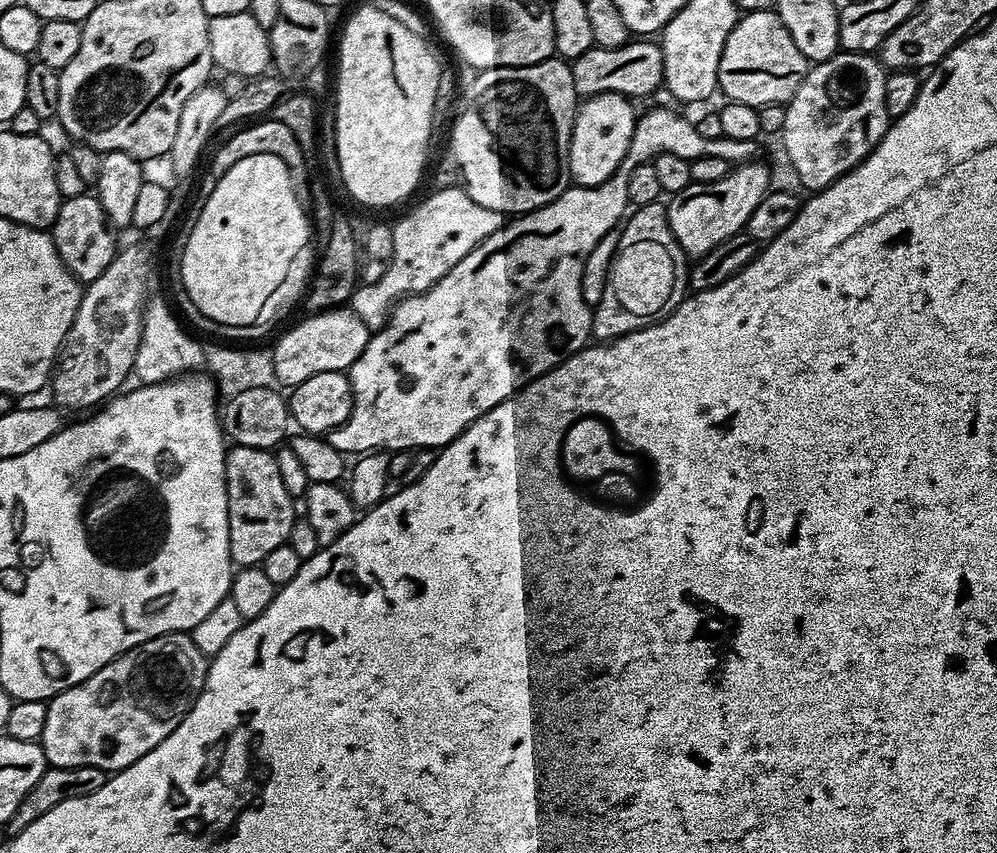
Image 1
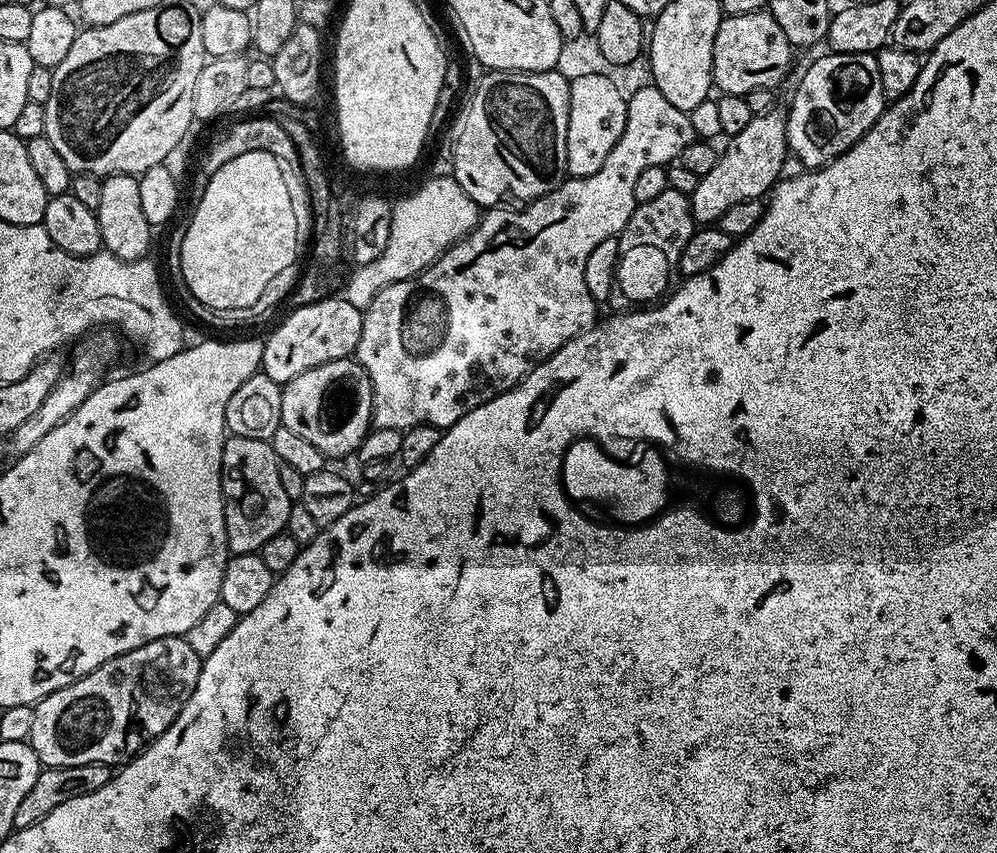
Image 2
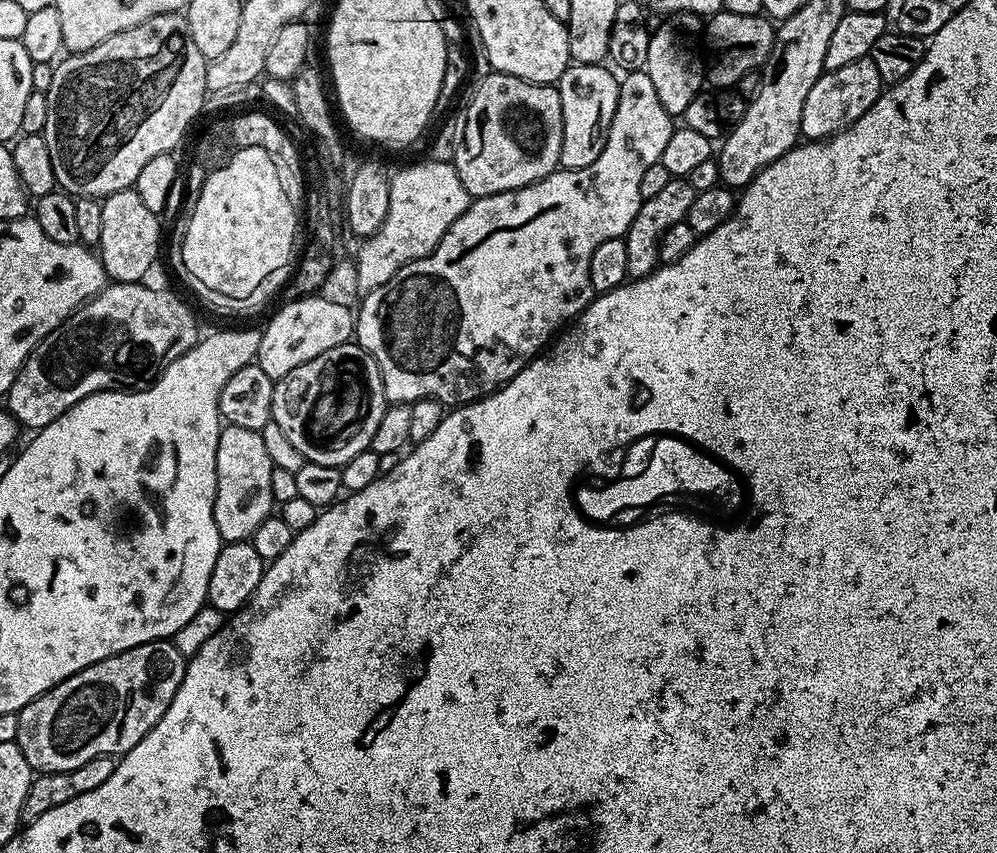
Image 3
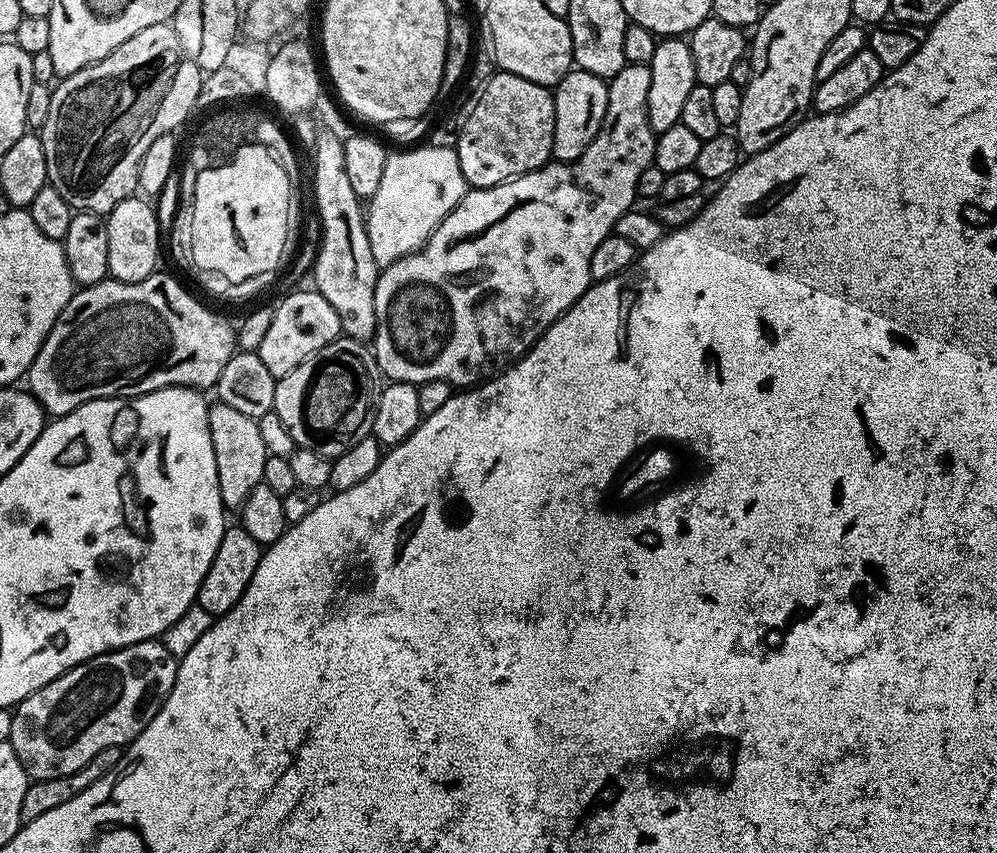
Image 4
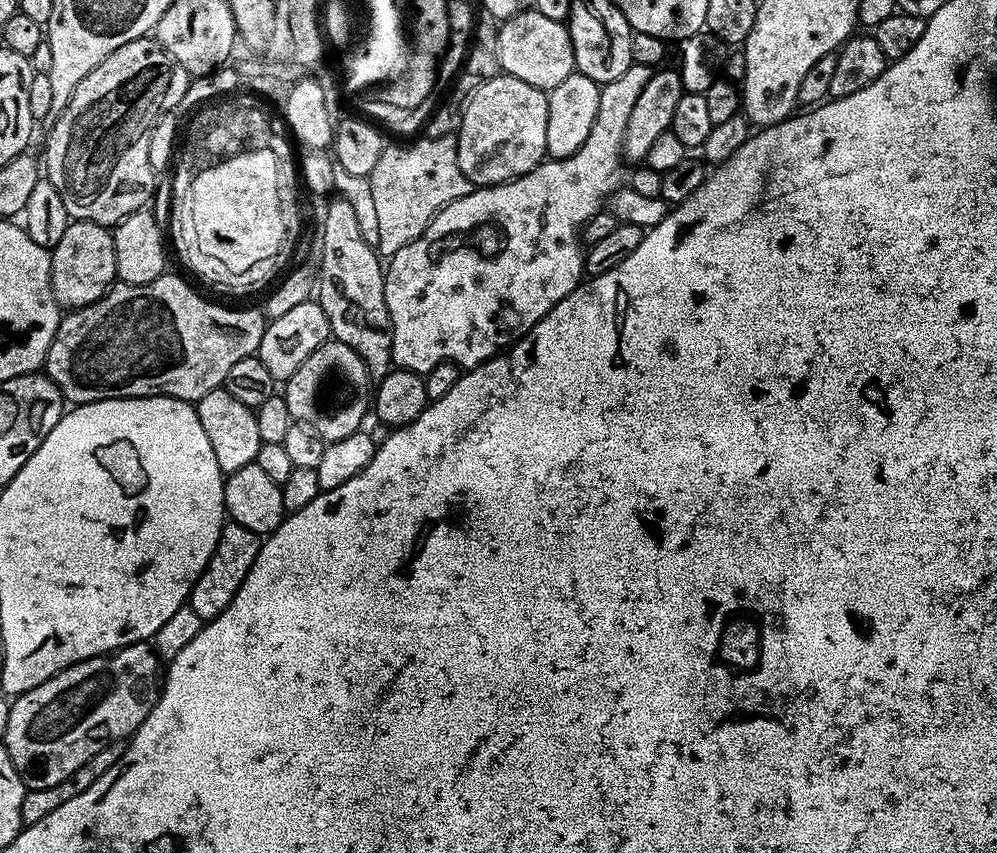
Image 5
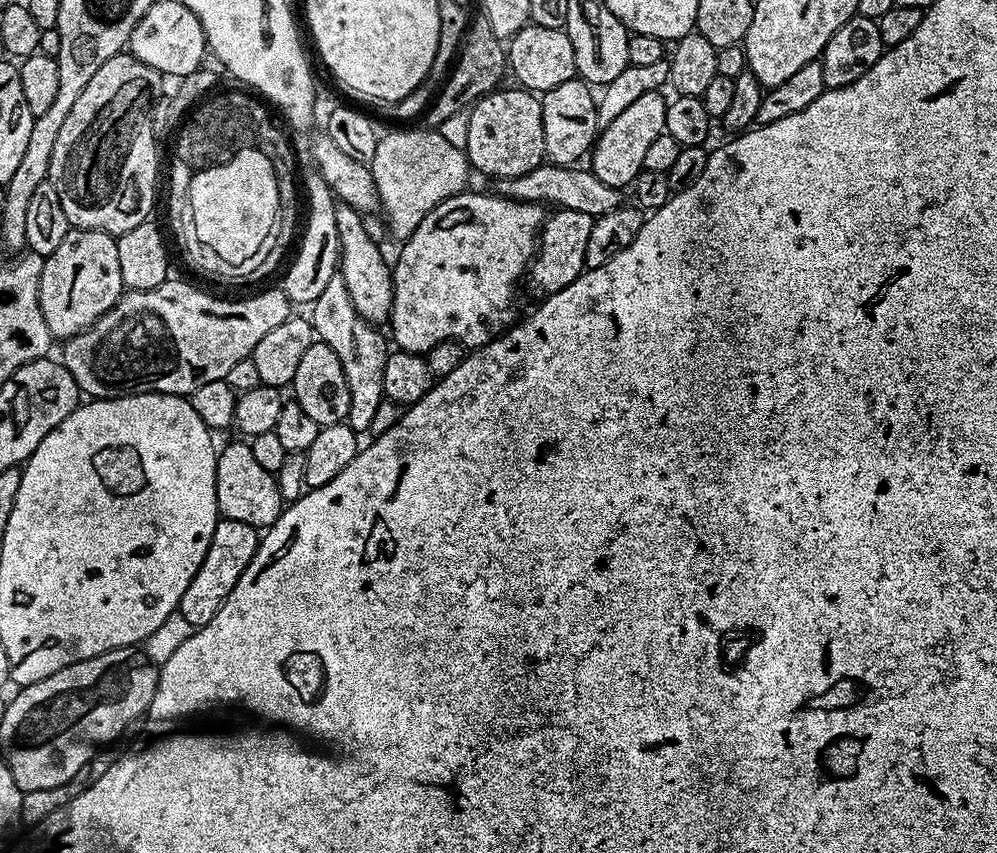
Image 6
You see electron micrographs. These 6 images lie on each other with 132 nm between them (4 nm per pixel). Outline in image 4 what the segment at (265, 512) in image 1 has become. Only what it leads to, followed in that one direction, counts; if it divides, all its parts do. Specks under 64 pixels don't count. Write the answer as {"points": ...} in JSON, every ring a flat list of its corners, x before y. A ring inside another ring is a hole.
{"points":[[216,402,209,407,210,442,214,442,214,462,218,466,218,486,225,509,238,510,250,498,264,478,264,467,269,454,262,442,262,430,257,417,247,416,234,406]]}

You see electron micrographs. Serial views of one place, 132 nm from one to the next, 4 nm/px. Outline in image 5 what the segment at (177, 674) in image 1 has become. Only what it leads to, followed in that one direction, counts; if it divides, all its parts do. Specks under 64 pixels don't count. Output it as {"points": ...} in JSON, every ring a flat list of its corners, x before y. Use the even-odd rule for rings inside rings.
{"points":[[148,642,127,644,124,648,118,648,116,651,108,653,107,656,95,656,89,660,78,662,74,666,70,666,66,670,54,674,54,678,42,682,42,686,34,686,34,690,24,692,22,695,15,697,11,701,10,722,6,725,6,738,2,741,2,746,10,754,14,766,18,770,18,774,22,778,25,789,58,786,58,782,62,782,62,778,70,778,70,774,74,774,74,770,78,770,78,766,82,766,82,762,90,762,90,758,94,758,94,754,98,754,98,750,102,750,107,744,127,741,132,733,135,732,136,727,148,717,150,710,156,705,157,700,159,700,161,691,162,661,156,655,155,648]]}

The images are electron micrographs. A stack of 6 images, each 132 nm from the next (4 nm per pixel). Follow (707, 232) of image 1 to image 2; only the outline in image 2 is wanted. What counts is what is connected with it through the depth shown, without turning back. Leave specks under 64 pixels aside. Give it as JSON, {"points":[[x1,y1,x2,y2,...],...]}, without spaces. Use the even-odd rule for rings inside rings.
{"points":[[780,110,753,115,752,121,727,143,724,152,722,148,714,162,714,170,701,176,698,186,694,186,692,191,692,218,697,225,715,225,722,214,730,210,730,206,738,206,738,202,747,200,758,200,771,193,781,179,784,159,790,156,787,115]]}

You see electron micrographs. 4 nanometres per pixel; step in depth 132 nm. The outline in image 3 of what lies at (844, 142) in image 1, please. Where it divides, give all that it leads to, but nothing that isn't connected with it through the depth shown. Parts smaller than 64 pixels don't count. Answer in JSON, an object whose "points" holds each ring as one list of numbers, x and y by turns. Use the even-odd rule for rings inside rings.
{"points":[[871,58,858,62,850,62,850,66,842,66,838,70,826,70,810,86,810,94,806,94,806,106,802,106,801,137,808,142,823,142,830,136,836,136,850,127,880,96,882,81,878,74,878,66,874,66]]}

